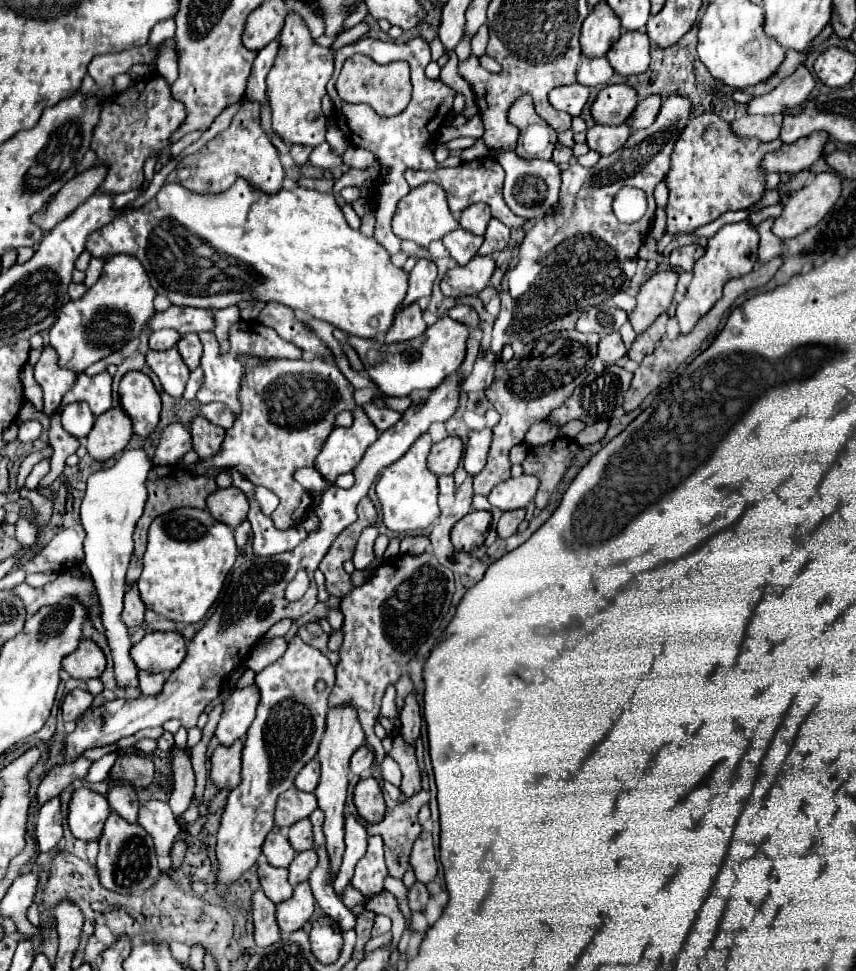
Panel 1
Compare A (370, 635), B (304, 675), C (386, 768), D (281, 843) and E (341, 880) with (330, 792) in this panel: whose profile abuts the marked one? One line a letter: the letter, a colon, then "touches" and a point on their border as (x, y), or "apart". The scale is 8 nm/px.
A: touches (355, 715)
B: touches (323, 732)
C: apart
D: apart
E: touches (344, 843)

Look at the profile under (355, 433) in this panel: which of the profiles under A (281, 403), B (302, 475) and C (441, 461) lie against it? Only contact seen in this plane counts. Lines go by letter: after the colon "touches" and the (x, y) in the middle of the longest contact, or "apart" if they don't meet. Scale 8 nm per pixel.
A: touches (321, 446)
B: touches (321, 475)
C: apart

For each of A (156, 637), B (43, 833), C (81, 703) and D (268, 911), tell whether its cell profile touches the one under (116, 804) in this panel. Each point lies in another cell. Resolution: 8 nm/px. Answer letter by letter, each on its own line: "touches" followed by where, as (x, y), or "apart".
A: apart
B: apart
C: apart
D: apart

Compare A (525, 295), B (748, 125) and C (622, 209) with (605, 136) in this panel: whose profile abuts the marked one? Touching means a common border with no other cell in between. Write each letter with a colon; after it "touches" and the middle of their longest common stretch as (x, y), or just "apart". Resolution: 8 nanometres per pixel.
A: touches (620, 147)
B: apart
C: apart

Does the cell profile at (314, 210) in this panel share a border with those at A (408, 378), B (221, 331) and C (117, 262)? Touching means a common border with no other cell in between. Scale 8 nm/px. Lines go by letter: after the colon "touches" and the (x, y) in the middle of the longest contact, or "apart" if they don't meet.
A: touches (361, 337)
B: touches (224, 307)
C: touches (141, 265)

